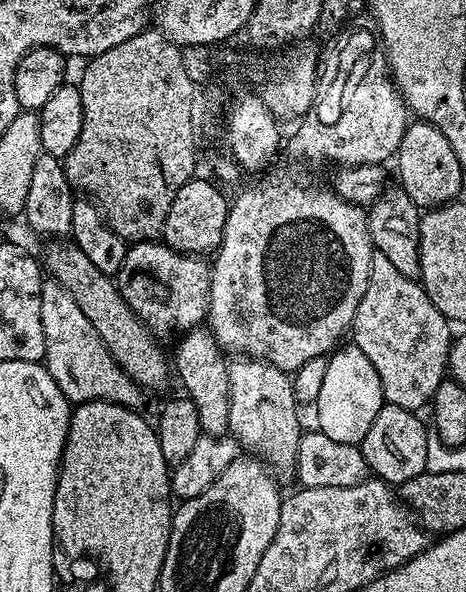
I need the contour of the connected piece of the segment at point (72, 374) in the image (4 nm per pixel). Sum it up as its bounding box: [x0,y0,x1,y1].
[42,277,145,409]

